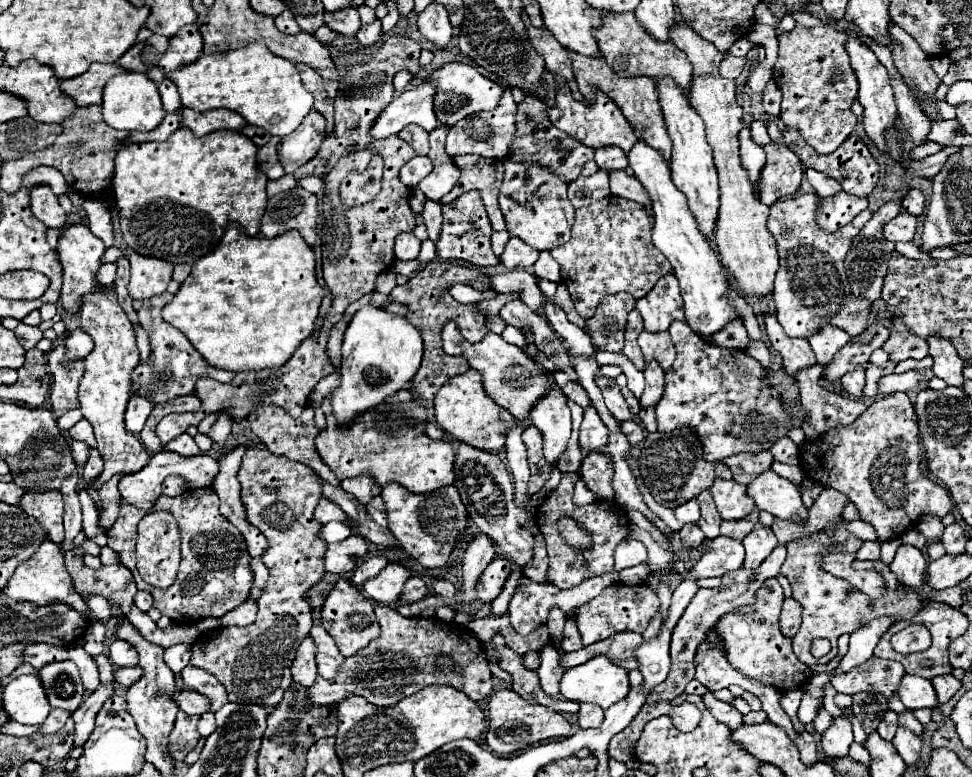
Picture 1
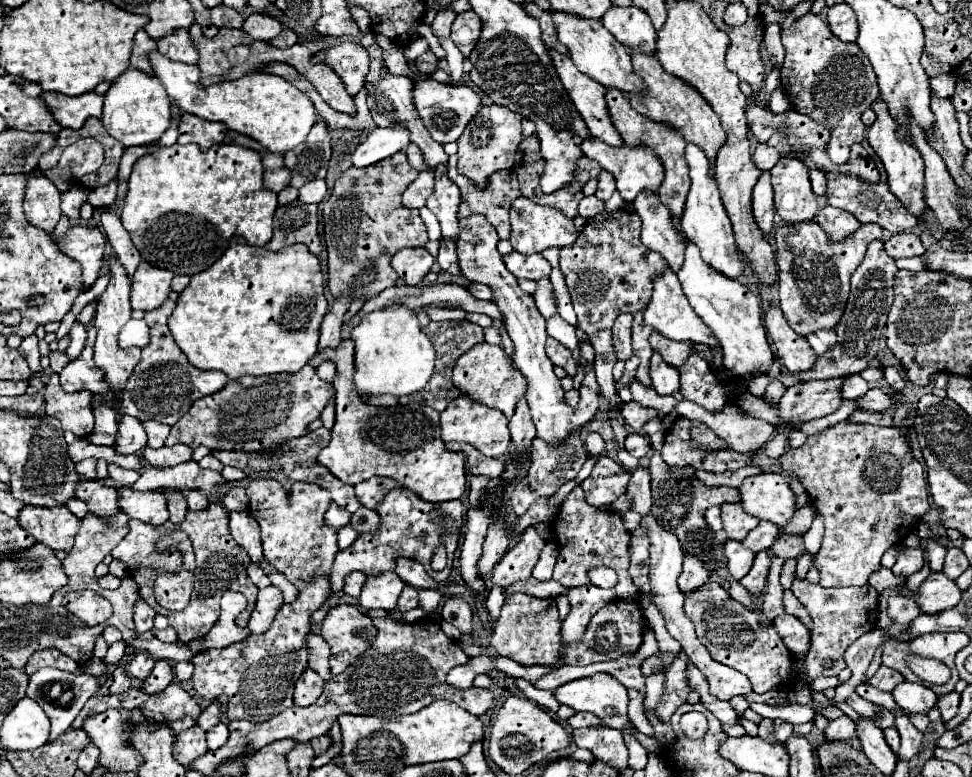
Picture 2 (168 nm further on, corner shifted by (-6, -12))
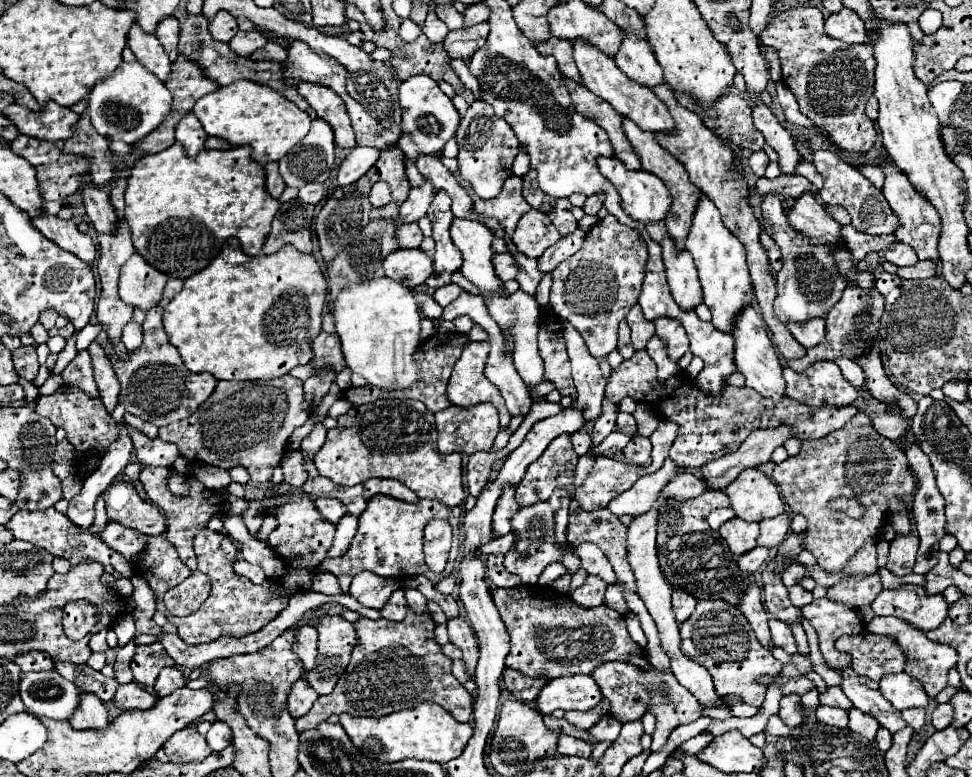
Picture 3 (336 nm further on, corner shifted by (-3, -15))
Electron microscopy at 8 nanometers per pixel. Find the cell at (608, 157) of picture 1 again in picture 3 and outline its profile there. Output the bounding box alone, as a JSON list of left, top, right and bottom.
[583,195,605,215]

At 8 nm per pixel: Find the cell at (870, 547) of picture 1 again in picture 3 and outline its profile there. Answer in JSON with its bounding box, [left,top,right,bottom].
[871,585,949,631]

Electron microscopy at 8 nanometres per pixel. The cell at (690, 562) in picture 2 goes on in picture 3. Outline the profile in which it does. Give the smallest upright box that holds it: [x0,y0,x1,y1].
[673,591,697,623]

